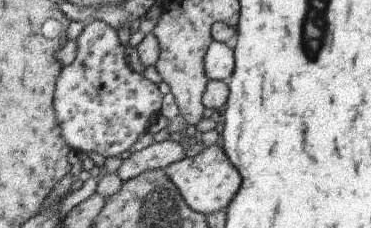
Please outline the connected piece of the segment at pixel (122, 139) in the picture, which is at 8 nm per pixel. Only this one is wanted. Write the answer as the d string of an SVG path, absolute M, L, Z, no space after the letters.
M104 21L86 24L76 42L74 61L61 69L56 81L54 107L61 135L77 153L119 157L148 131L161 112L163 94L159 85L146 79L128 63L117 31Z

